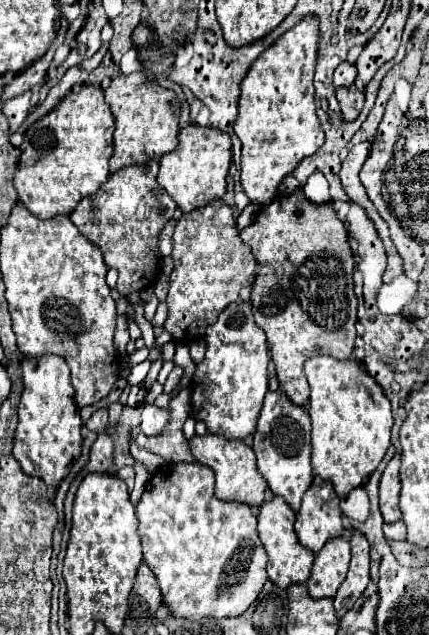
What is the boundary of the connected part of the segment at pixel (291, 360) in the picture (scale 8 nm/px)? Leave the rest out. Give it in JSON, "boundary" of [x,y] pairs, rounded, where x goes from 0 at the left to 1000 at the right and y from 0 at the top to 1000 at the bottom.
{"boundary":[[[695,294],[681,307],[643,310],[629,323],[611,326],[597,348],[559,364],[559,376],[587,392],[601,424],[587,446],[587,490],[597,509],[620,521],[625,550],[643,575],[653,613],[690,638],[713,638],[723,609],[709,591],[709,569],[732,559],[769,559],[779,565],[816,565],[830,537],[830,465],[825,465],[825,398],[811,383],[807,351],[788,345],[774,320],[727,320]]]}

